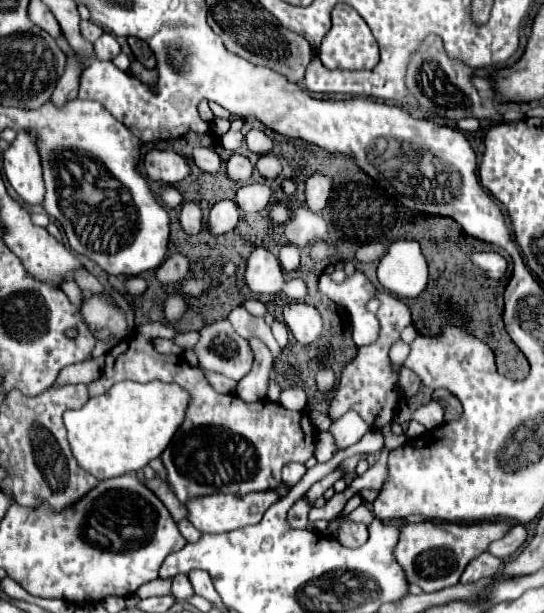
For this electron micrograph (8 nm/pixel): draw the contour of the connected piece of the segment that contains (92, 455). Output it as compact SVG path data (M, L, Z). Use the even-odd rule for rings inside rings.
M115 383L107 393L91 397L81 409L63 415L67 441L77 465L99 481L125 473L139 473L165 451L185 417L187 403L189 393L175 383Z

